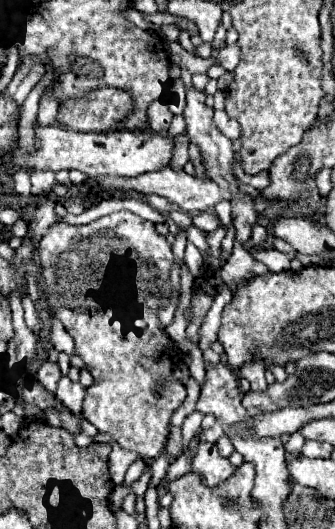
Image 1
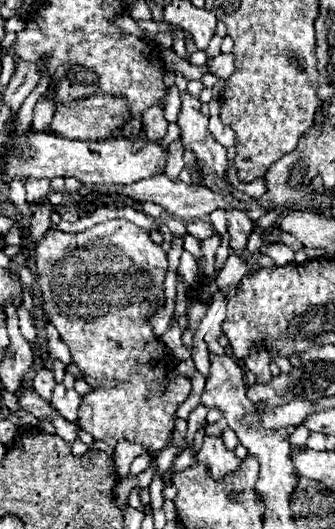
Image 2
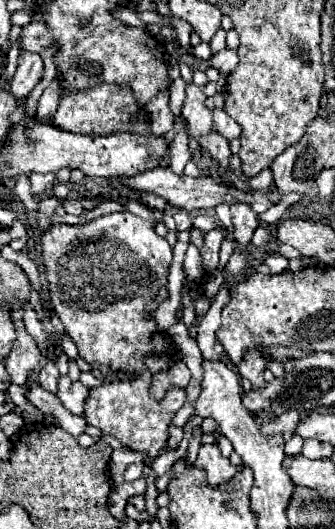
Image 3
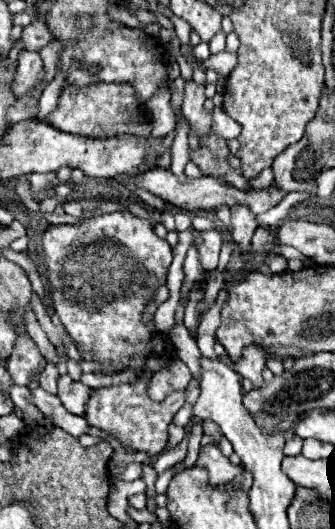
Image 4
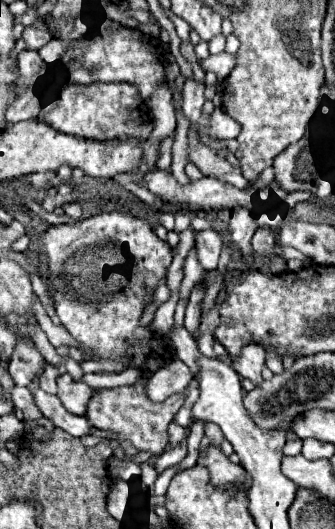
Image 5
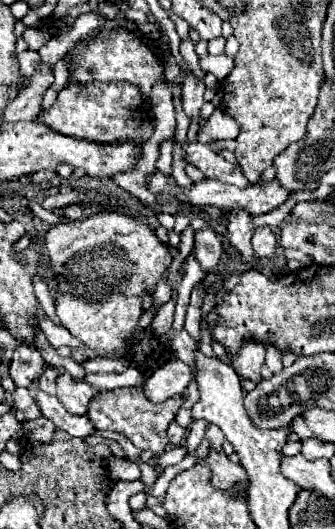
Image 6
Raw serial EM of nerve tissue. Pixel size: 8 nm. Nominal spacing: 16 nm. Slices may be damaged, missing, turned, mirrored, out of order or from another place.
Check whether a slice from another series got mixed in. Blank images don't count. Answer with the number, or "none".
none

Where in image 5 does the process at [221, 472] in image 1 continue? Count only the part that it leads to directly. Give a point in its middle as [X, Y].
[223, 474]

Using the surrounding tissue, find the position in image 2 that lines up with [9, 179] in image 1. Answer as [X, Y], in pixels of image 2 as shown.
[4, 186]

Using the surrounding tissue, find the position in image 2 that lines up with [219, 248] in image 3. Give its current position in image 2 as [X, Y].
[214, 255]

